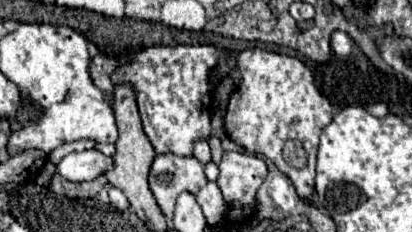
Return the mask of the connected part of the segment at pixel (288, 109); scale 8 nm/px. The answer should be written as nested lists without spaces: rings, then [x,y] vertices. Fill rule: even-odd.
[[[247,48],[239,54],[237,66],[243,72],[243,80],[229,98],[225,114],[227,136],[247,152],[269,158],[285,176],[291,178],[297,194],[301,198],[309,198],[315,180],[315,152],[319,134],[333,118],[329,100],[315,86],[311,70],[297,58],[281,56],[261,48]],[[287,140],[301,142],[305,148],[307,166],[303,170],[297,170],[285,162],[283,146]]]

